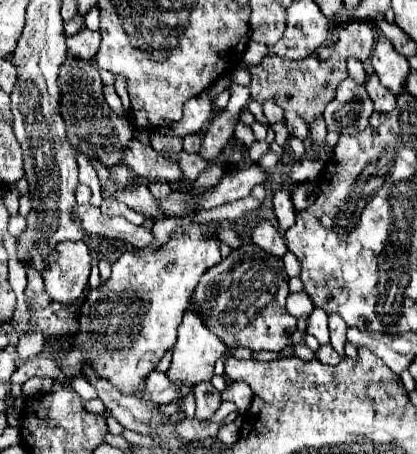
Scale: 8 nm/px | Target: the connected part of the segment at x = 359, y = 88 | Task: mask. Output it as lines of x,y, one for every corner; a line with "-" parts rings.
347,77
343,83
339,83
335,99
325,107
323,117
327,131
335,131
339,135
355,135
369,125
371,113
373,103
365,87

